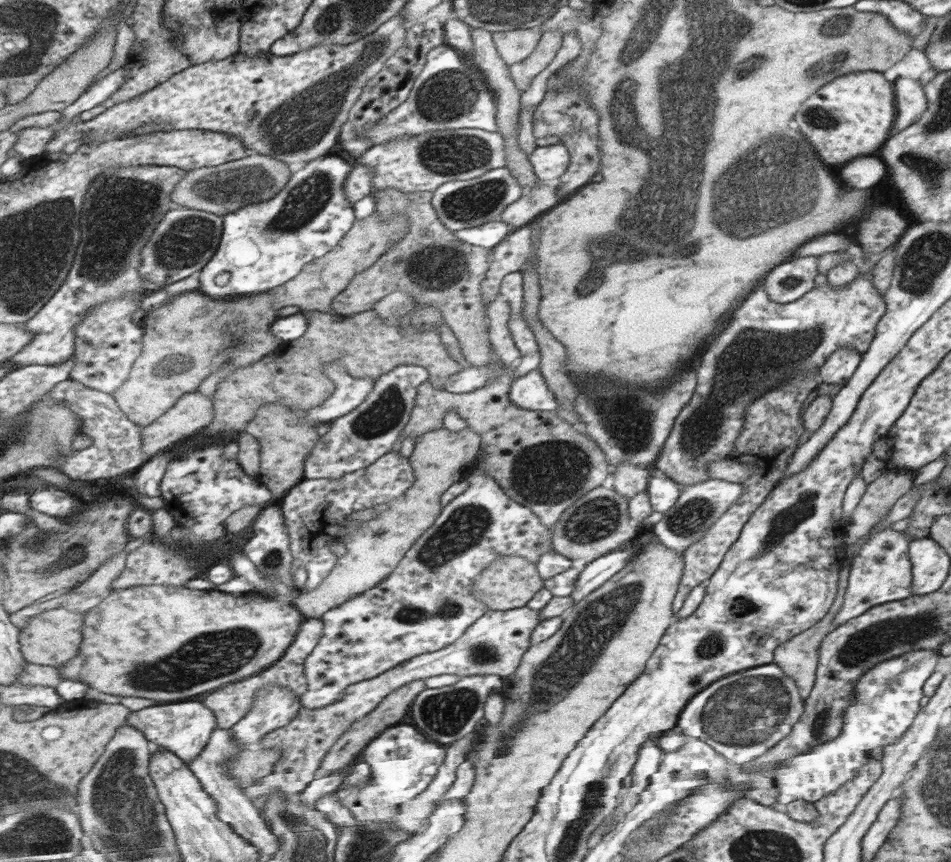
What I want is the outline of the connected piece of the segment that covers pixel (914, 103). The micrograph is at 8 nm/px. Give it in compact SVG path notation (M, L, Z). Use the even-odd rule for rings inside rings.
M897 78L895 82L897 92L897 108L899 108L899 120L895 120L895 132L907 128L909 124L915 124L921 114L927 108L927 96L919 80L913 78Z

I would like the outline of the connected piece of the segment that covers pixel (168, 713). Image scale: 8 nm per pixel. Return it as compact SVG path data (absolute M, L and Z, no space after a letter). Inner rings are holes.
M193 698L193 700L173 702L173 704L161 702L161 704L153 706L153 708L145 708L145 710L133 712L129 716L127 724L133 724L139 730L143 730L153 746L155 744L165 746L169 752L175 752L185 762L191 762L193 758L201 756L201 752L211 742L215 730L219 728L217 714L203 702L203 698Z

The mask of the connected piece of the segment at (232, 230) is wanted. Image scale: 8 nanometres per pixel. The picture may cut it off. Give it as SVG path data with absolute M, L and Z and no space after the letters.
M339 156L319 158L297 172L291 184L273 200L249 204L223 216L223 242L199 276L199 292L213 300L267 294L295 280L317 258L333 252L357 222L355 208L343 192L343 184L353 168Z

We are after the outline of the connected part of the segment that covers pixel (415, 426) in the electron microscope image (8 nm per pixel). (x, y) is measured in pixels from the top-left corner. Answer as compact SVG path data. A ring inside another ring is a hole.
M503 370L495 372L483 388L467 394L447 394L425 382L417 388L415 410L403 434L415 440L421 434L443 430L445 416L455 414L471 432L483 436L479 472L491 476L511 500L531 508L543 526L551 530L573 502L593 492L607 476L605 454L589 436L579 436L555 412L531 412L511 406L507 400L509 388L511 376Z

